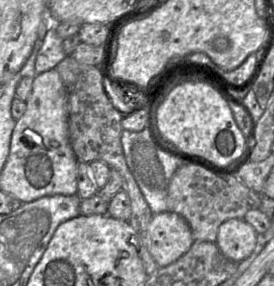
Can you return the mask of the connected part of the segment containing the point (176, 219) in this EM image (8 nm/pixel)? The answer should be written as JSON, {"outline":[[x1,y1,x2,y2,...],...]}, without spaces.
{"outline":[[166,211,152,216,148,225,148,251,159,268,177,261,194,242,189,224,180,215]]}

